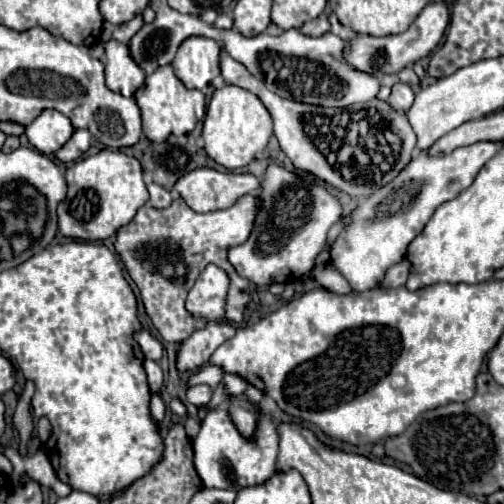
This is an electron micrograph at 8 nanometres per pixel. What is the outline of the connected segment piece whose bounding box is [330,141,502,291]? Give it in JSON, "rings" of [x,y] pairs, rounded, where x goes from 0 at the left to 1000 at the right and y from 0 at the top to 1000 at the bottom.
{"rings":[[[956,280],[909,292],[877,312],[853,312],[845,300],[833,300],[778,363],[722,395],[698,423],[698,442],[679,454],[655,498],[655,518],[687,550],[698,577],[726,577],[758,562],[762,542],[806,510],[810,486],[849,442],[865,411],[897,399],[933,371],[956,327],[976,315],[992,292],[996,284]]]}

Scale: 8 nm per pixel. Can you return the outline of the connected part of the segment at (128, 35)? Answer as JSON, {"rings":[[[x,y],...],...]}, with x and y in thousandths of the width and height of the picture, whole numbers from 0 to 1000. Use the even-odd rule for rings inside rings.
{"rings":[[[270,30],[262,42],[226,54],[226,73],[230,73],[234,81],[242,81],[242,85],[254,85],[254,81],[274,65],[274,58],[278,58],[282,50],[286,50],[282,30]]]}

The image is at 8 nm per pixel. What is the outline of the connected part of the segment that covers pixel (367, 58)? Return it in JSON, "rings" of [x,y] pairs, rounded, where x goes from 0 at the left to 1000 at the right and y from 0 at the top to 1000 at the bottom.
{"rings":[[[885,2],[873,6],[849,6],[837,26],[825,34],[825,42],[790,69],[766,69],[766,73],[734,73],[734,69],[706,69],[694,77],[694,89],[687,97],[687,117],[694,129],[702,129],[714,141],[754,149],[754,145],[790,145],[794,137],[849,113],[865,89],[873,85],[885,54],[893,46],[893,14]]]}

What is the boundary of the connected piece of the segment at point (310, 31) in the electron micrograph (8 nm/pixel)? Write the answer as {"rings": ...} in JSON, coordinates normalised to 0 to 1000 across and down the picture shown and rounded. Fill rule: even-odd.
{"rings":[[[635,30],[635,34],[627,34],[627,38],[611,42],[611,46],[603,46],[595,62],[599,62],[603,69],[631,73],[631,69],[643,69],[651,58],[655,58],[655,42],[651,42],[651,34],[647,34],[647,30]]]}

